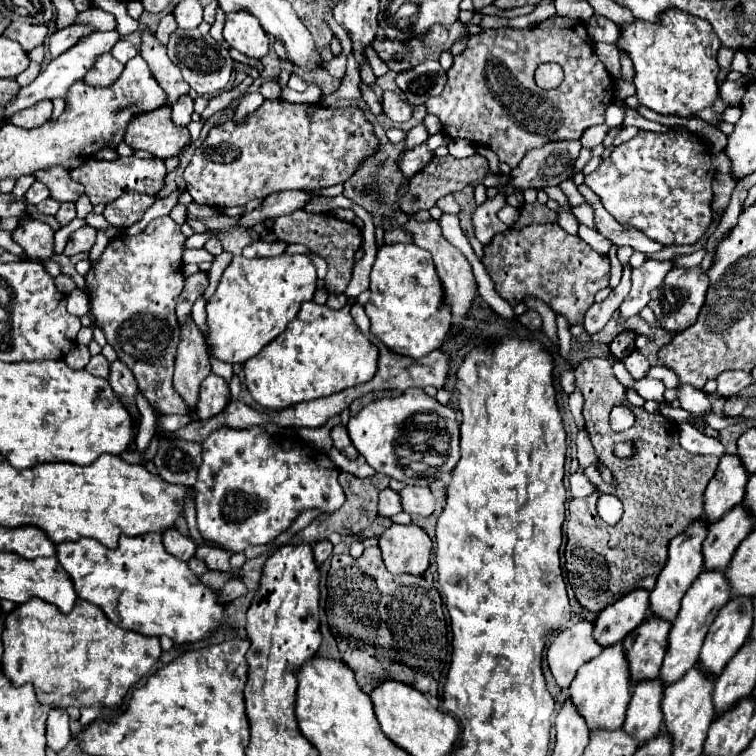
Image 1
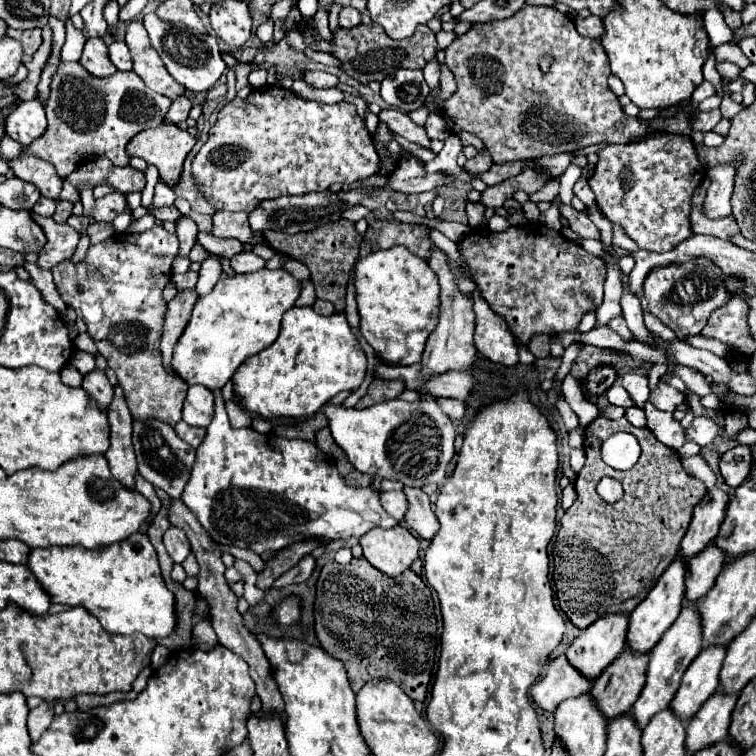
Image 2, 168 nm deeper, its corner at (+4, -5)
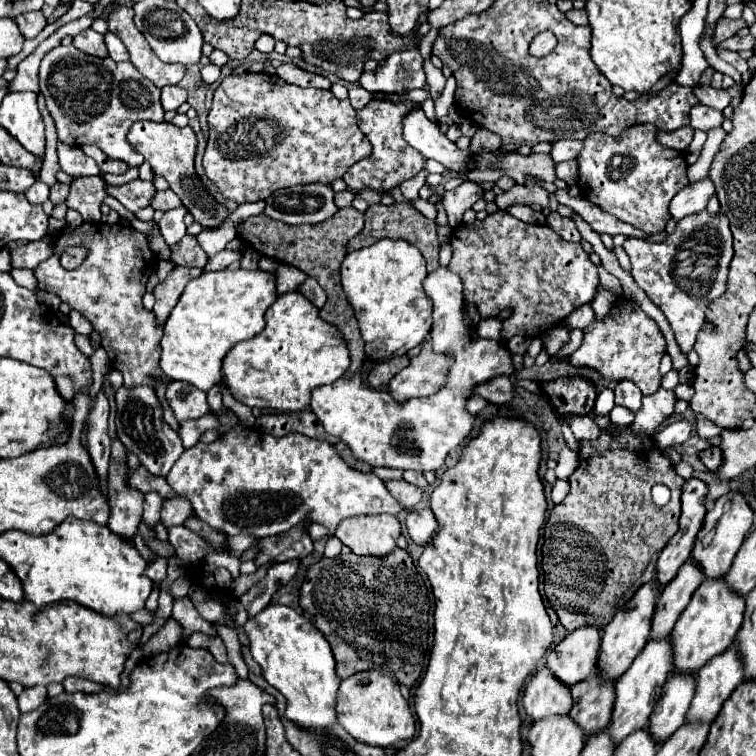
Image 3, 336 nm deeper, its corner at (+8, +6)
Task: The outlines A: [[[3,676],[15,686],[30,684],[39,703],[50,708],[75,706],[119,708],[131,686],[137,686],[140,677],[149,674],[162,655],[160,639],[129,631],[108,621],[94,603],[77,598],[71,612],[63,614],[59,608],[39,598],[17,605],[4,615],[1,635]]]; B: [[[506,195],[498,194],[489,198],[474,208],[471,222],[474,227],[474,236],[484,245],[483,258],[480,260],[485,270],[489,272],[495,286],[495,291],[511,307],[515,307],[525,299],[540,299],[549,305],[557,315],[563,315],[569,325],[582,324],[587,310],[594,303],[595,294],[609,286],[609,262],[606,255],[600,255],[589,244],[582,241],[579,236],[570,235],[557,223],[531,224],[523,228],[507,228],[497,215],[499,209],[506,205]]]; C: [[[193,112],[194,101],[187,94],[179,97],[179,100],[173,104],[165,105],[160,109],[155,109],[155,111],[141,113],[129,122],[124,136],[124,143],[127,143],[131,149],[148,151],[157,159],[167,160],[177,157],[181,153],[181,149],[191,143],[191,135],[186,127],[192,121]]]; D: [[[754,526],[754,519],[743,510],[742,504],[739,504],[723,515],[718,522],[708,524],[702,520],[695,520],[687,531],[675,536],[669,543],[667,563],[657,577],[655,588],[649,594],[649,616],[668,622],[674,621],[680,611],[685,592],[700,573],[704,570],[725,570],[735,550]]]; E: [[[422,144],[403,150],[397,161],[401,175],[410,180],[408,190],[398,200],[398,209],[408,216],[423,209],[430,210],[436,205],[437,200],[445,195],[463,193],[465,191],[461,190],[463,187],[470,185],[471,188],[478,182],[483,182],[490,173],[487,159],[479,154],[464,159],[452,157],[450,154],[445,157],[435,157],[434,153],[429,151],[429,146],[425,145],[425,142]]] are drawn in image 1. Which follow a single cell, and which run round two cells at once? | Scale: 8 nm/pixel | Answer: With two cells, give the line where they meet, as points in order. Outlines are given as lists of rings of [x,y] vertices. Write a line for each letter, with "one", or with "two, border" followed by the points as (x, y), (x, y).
A: one
B: two, border (507, 228), (498, 232), (484, 245)
C: two, border (170, 104), (171, 120), (176, 125), (185, 128)
D: two, border (708, 524), (706, 536), (701, 543), (702, 567), (704, 569)
E: two, border (434, 156), (422, 169), (410, 180)

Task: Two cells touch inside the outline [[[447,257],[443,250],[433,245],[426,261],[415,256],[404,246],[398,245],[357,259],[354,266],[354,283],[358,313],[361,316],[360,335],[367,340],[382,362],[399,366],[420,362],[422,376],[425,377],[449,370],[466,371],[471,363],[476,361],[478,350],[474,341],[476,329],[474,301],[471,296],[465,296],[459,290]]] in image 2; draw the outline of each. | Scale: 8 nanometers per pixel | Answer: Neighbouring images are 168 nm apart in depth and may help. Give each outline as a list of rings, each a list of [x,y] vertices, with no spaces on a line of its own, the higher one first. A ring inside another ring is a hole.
[[[398,245],[358,258],[354,266],[354,276],[358,313],[361,316],[360,335],[375,350],[378,359],[386,364],[399,366],[421,362],[427,337],[435,331],[440,309],[440,285],[428,261]]]
[[[435,245],[430,248],[428,263],[438,278],[440,285],[440,309],[438,322],[435,331],[427,337],[425,351],[421,360],[422,376],[430,376],[448,372],[449,370],[466,371],[471,363],[476,361],[478,353],[474,341],[474,333],[476,329],[475,314],[473,312],[474,301],[471,296],[465,296],[457,282],[455,282],[455,274],[451,271],[451,266],[447,261],[447,254]]]

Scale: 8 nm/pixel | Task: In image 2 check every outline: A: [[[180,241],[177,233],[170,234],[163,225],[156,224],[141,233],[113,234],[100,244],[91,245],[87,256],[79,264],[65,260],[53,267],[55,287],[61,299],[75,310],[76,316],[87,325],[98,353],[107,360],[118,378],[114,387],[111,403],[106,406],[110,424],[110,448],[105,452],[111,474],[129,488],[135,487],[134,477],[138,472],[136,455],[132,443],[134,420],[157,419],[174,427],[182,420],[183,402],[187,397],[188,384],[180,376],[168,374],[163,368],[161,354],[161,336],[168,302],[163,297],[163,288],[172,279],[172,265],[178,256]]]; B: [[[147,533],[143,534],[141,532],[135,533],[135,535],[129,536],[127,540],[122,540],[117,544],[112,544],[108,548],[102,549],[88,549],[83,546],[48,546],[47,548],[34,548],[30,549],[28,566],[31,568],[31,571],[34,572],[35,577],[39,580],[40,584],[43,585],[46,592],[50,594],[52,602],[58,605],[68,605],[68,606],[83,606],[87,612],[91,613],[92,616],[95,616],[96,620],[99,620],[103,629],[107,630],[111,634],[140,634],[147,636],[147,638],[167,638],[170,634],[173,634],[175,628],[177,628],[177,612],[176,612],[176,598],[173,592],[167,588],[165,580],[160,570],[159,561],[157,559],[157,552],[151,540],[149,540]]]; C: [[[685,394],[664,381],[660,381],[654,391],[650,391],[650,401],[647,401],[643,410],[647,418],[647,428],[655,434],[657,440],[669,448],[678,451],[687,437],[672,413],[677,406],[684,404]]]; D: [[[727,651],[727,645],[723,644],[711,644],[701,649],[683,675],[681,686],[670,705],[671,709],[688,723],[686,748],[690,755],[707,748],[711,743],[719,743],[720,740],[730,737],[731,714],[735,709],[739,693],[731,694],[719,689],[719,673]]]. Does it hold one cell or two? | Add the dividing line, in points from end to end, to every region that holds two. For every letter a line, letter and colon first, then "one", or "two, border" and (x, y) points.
A: two, border (118, 382), (124, 391), (128, 410), (134, 419)
B: one
C: two, border (650, 400), (656, 407), (671, 413)
D: two, border (718, 687), (701, 705), (687, 722)

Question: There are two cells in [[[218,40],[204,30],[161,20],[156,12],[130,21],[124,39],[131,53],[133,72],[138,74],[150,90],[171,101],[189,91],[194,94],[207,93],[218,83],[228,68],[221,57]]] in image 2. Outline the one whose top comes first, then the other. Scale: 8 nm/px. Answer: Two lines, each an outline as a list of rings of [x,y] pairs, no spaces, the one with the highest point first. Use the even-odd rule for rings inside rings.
[[[156,12],[148,13],[141,17],[147,29],[151,46],[159,53],[164,62],[168,75],[183,85],[187,92],[198,94],[208,92],[218,83],[227,67],[221,57],[217,37],[206,33],[204,30],[191,29],[182,23],[170,23],[157,17]]]
[[[141,17],[133,19],[127,26],[125,43],[129,47],[133,62],[132,70],[150,90],[175,101],[187,93],[185,87],[176,83],[167,73],[159,53],[151,46],[147,29]]]

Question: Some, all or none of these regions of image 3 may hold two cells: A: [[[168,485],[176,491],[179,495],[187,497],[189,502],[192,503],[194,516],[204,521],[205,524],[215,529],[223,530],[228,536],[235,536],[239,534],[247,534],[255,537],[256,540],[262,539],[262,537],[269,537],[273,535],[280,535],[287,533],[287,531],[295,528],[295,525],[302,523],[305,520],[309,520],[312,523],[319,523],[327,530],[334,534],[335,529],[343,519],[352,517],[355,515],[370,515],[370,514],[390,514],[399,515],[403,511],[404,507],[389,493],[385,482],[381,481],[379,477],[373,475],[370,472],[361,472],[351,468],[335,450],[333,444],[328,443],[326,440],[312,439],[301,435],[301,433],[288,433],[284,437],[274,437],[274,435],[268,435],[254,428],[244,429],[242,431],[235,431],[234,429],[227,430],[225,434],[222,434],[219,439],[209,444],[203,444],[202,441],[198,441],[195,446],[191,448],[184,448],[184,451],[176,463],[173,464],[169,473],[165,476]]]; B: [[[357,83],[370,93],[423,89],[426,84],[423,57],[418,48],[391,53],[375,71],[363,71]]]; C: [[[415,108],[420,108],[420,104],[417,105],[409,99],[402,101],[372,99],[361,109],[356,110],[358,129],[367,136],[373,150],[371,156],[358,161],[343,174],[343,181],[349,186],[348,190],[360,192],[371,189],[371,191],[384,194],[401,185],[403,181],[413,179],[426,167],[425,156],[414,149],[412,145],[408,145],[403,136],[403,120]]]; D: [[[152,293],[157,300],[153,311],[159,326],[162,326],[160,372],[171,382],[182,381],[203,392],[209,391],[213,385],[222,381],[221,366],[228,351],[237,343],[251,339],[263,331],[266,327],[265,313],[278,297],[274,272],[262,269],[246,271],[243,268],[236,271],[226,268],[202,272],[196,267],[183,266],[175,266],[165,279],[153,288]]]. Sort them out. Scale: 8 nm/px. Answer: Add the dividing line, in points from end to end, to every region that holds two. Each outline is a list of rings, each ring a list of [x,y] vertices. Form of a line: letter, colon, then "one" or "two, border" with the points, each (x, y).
A: one
B: one
C: one
D: two, border (202, 272), (186, 283), (178, 301), (163, 321), (163, 325)

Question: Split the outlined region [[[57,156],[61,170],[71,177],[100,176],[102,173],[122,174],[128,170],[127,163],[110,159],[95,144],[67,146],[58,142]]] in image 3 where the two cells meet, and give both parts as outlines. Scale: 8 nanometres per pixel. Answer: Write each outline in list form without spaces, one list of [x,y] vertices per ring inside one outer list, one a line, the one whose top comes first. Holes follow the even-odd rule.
[[[57,143],[57,156],[63,172],[71,177],[100,176],[101,170],[91,157],[85,155],[80,146]]]
[[[95,144],[80,145],[80,148],[85,155],[88,155],[93,159],[93,161],[95,161],[95,163],[97,163],[101,170],[101,174],[122,174],[128,170],[127,163],[124,163],[124,161],[110,159],[109,156],[107,156],[104,151],[101,151],[101,149],[99,149]]]

